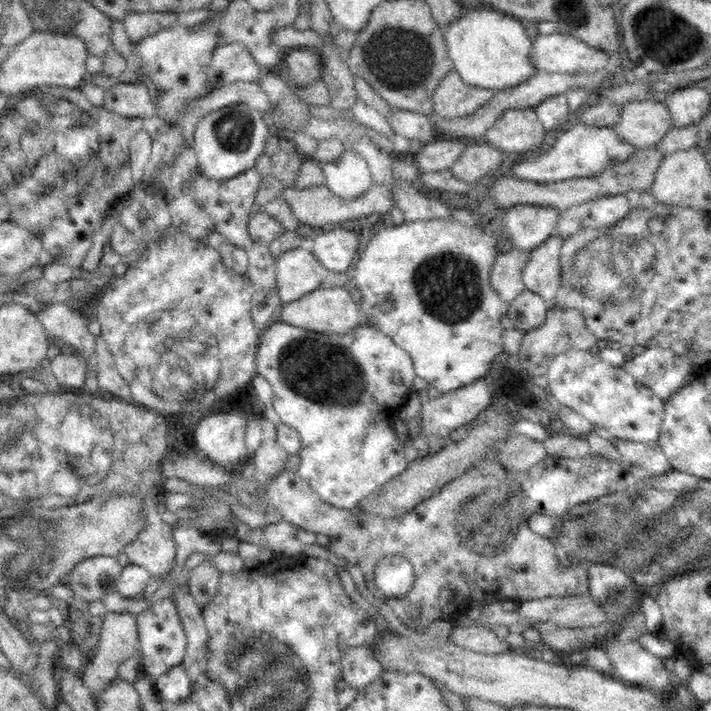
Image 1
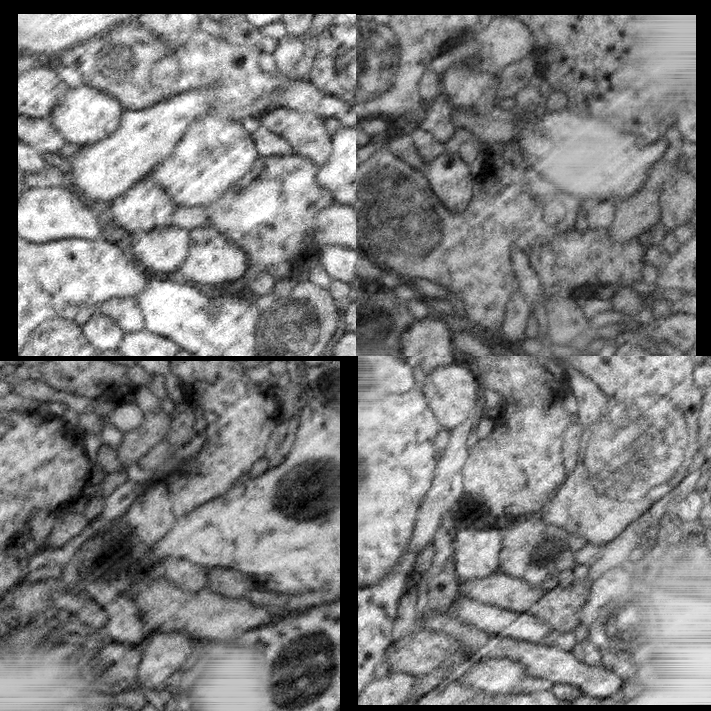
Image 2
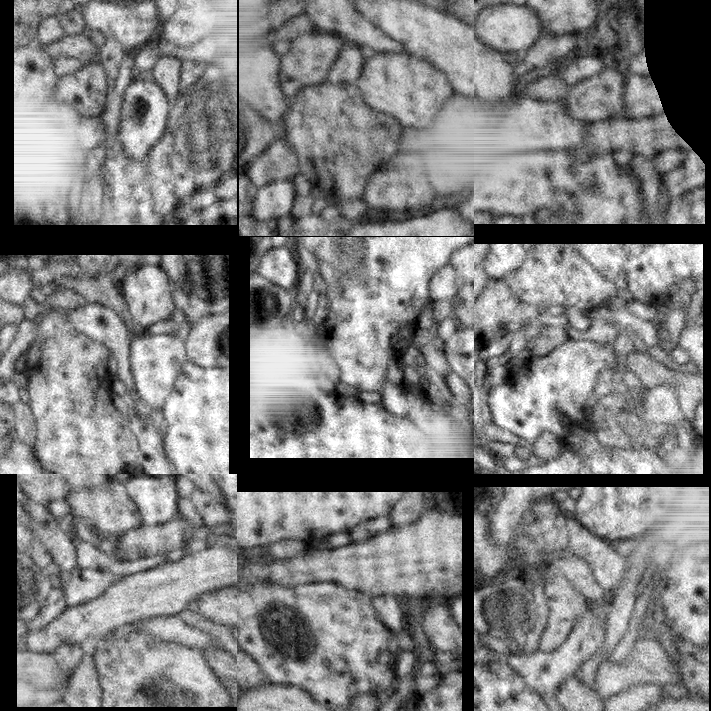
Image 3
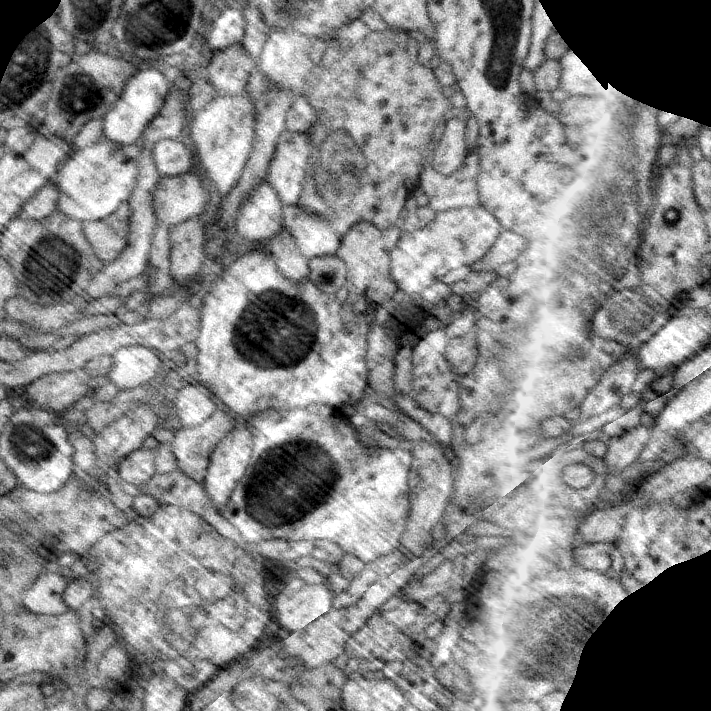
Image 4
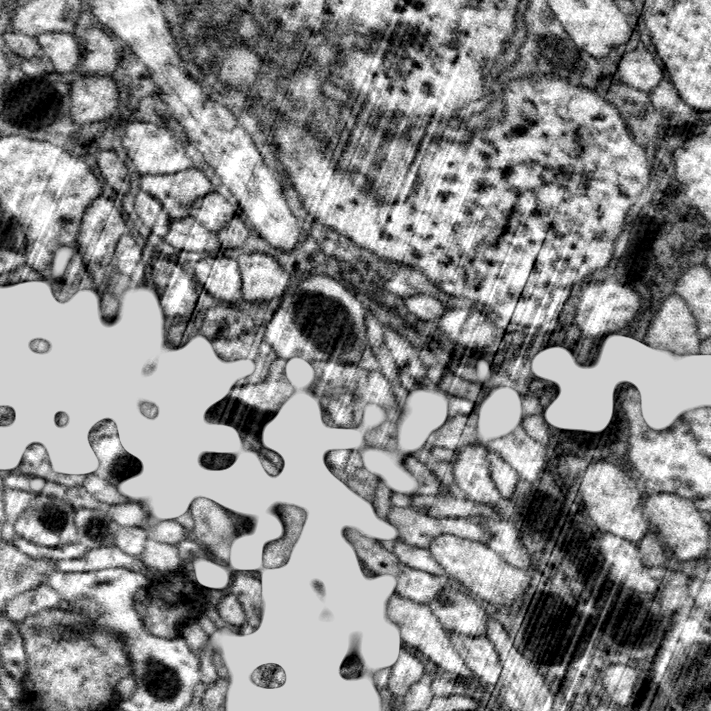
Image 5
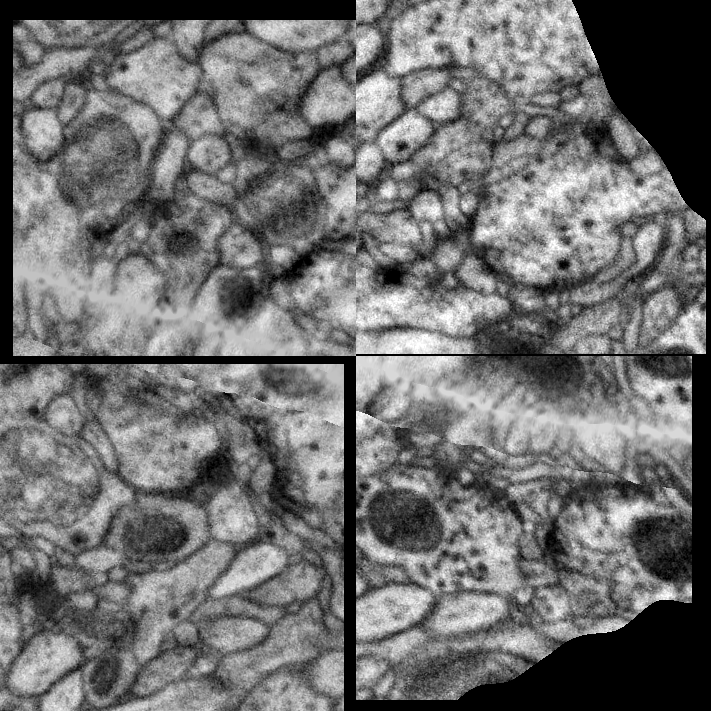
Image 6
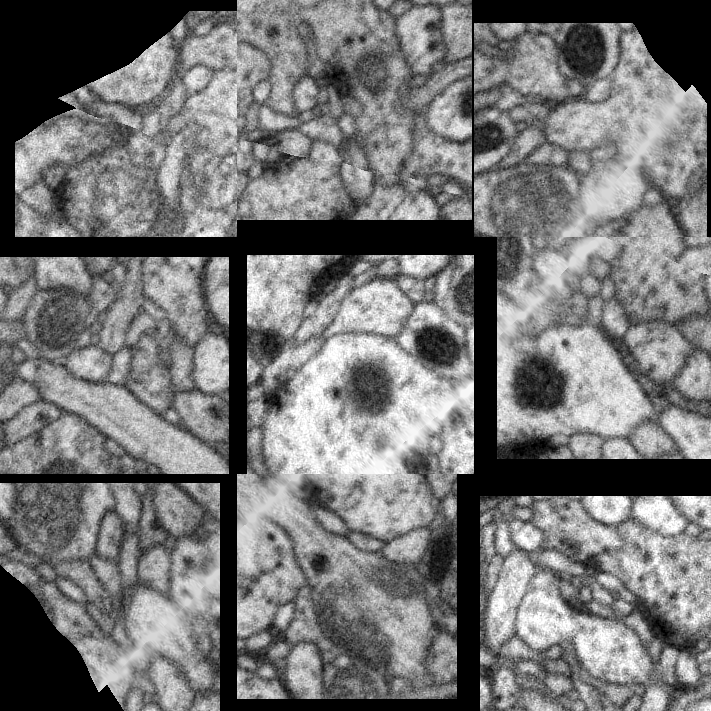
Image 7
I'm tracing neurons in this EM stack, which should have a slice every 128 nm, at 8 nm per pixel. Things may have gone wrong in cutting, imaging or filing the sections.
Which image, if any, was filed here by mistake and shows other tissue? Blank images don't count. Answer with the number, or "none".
5

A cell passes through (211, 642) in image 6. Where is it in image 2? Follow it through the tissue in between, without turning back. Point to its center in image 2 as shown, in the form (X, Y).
(499, 677)

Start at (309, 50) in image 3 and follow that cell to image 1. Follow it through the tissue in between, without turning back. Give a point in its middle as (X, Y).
(401, 53)

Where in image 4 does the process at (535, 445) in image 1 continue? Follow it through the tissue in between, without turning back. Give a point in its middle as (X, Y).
(461, 356)

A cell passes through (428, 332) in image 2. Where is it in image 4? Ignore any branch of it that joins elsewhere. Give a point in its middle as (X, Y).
(136, 469)

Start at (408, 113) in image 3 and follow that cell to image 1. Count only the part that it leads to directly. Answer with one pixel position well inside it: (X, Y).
(490, 50)

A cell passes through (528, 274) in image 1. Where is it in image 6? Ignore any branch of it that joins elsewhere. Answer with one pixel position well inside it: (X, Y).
(399, 142)

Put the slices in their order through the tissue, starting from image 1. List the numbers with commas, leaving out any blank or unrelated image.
1, 4, 7, 3, 2, 6

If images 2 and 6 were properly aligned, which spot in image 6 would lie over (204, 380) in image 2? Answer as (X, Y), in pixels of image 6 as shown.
(350, 233)

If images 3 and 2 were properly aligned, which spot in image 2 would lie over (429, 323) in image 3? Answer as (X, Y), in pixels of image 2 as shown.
(177, 402)

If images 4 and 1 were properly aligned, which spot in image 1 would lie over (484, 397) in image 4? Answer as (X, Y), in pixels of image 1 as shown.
(493, 502)

